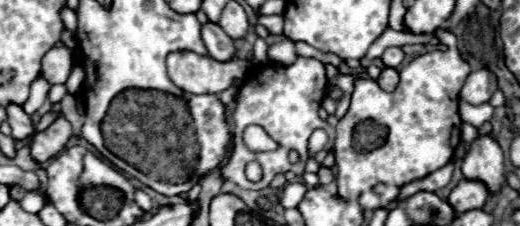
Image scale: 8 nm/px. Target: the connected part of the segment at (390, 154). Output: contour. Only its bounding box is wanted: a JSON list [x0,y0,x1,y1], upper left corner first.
[337,48,471,202]

